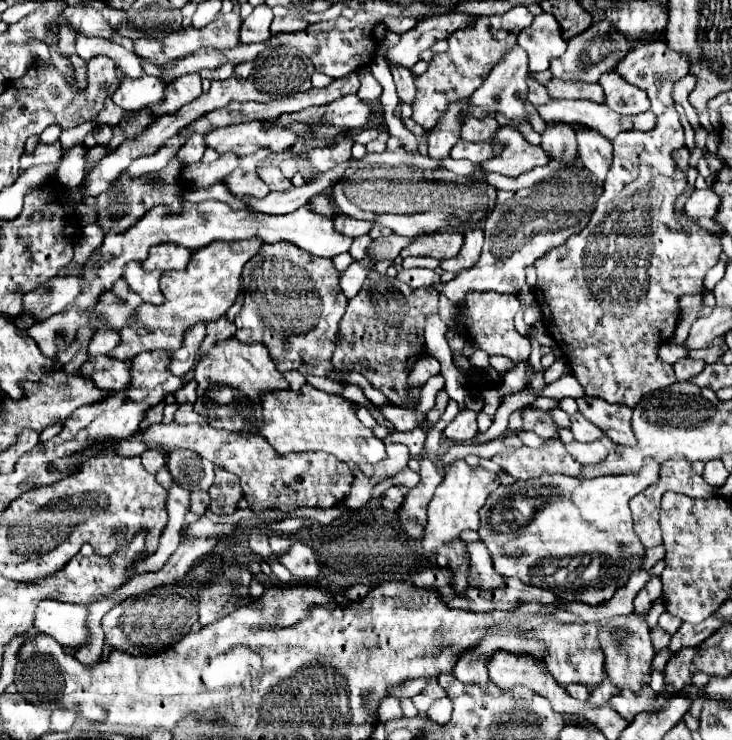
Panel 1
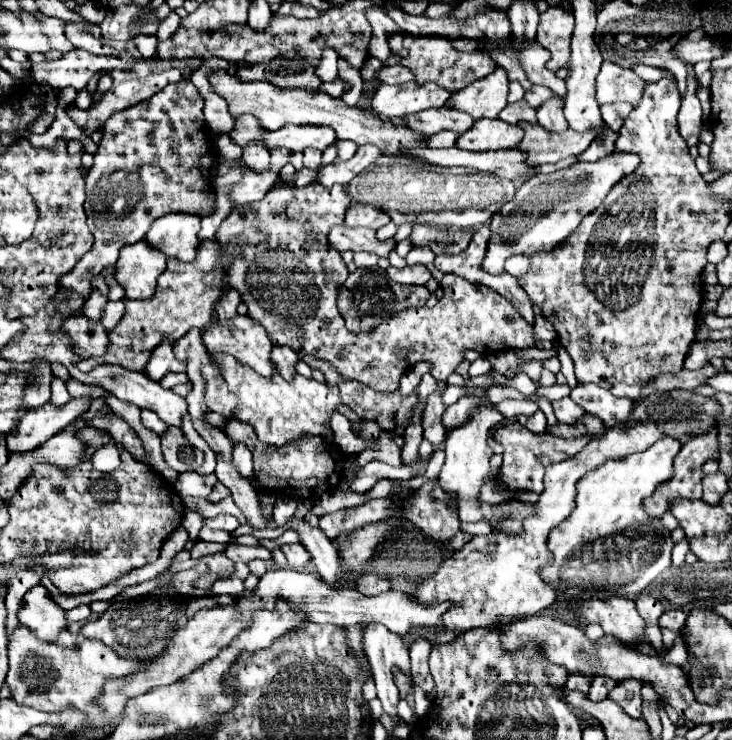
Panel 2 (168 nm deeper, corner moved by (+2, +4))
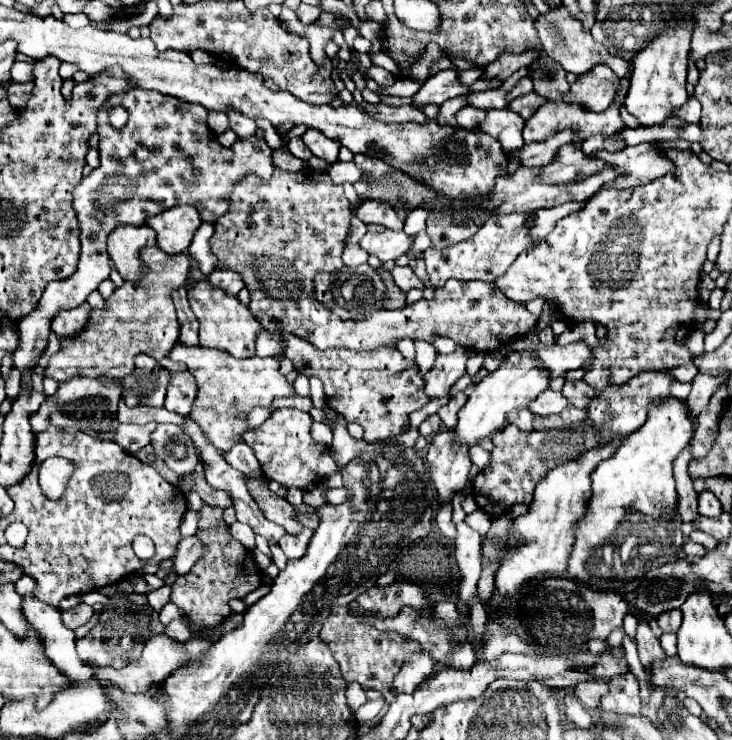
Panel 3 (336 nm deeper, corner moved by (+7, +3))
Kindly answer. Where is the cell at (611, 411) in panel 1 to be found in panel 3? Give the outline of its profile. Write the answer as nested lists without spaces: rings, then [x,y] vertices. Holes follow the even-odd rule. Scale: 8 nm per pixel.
[[[566,381],[562,387],[562,395],[568,399],[570,405],[578,409],[586,409],[590,405],[590,399],[596,395],[596,391],[588,387],[588,383],[584,381]]]

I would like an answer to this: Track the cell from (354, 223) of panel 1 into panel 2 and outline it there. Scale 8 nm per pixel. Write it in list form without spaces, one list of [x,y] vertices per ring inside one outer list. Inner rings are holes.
[[[351,204],[351,208],[345,214],[345,224],[353,226],[353,228],[367,226],[367,228],[377,230],[377,228],[385,226],[389,220],[391,218],[383,210],[371,206],[371,204]]]

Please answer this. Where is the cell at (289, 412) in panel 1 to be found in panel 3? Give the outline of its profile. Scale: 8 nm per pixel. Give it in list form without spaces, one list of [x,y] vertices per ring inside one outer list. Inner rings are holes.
[[[180,341],[172,347],[168,357],[172,361],[184,363],[188,371],[192,369],[198,393],[192,403],[190,419],[196,419],[196,423],[200,423],[200,429],[204,435],[208,435],[208,441],[222,453],[230,451],[234,443],[242,441],[242,435],[248,431],[246,417],[252,407],[270,407],[274,397],[294,395],[294,385],[288,383],[284,375],[280,375],[280,363],[274,357],[236,359],[226,351],[214,351],[202,345],[192,347]]]

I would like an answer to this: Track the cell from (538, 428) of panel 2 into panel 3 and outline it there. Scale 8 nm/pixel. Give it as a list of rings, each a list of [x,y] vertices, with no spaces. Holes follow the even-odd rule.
[[[530,409],[510,411],[510,413],[508,413],[508,423],[520,427],[522,431],[532,431],[532,411],[530,411]]]

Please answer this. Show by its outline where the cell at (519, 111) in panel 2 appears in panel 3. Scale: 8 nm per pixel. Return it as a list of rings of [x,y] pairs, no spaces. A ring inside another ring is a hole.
[[[532,91],[532,93],[528,93],[528,95],[522,95],[522,97],[514,99],[514,101],[508,105],[508,109],[512,109],[512,111],[518,113],[518,115],[522,115],[524,119],[530,119],[530,115],[536,113],[538,107],[540,107],[544,101],[546,101],[546,99],[540,99],[540,95],[536,95],[536,93]]]

